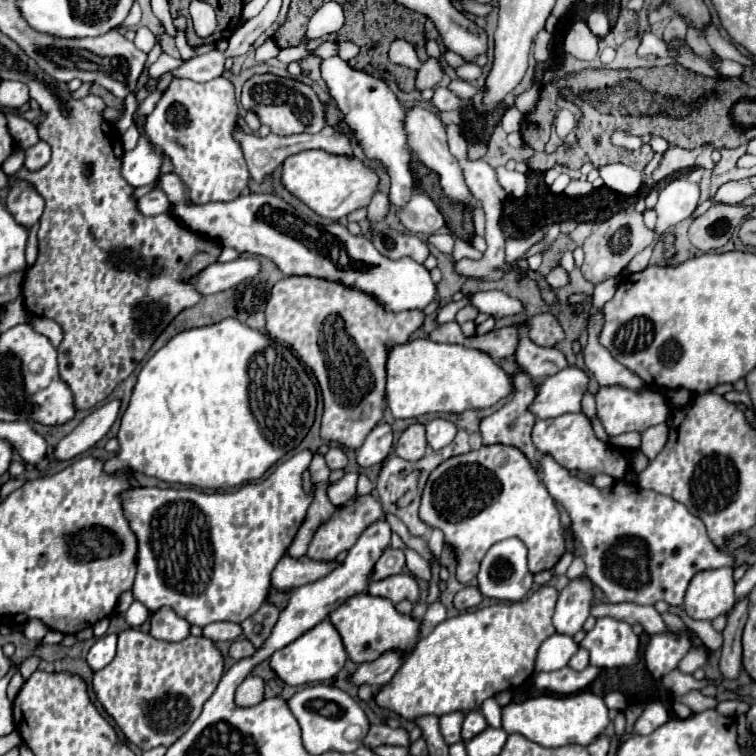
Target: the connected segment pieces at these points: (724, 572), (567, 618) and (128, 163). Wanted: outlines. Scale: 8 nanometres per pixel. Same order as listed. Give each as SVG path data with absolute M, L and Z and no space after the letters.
M732 568L698 572L684 598L684 610L694 620L714 620L728 614L736 604Z
M588 576L570 580L568 586L558 596L554 612L556 632L574 636L590 616L592 602L594 602L594 584L592 580L588 580Z
M140 136L138 146L132 152L126 152L122 158L122 176L134 188L146 186L158 178L160 164L162 164L162 156L148 142L146 136Z

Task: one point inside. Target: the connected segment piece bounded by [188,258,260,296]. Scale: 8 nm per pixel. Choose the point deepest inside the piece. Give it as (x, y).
(217, 277)

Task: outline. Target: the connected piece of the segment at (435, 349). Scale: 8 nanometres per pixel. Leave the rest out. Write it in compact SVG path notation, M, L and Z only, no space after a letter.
M416 338L394 344L386 364L386 404L396 418L418 418L428 412L464 412L466 408L488 408L514 390L512 378L486 354L460 344L438 344L430 338Z

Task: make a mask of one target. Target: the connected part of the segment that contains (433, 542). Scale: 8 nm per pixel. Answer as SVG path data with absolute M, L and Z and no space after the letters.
M434 528L434 530L430 532L430 536L428 536L428 548L430 548L430 552L432 552L436 558L440 558L442 546L444 546L444 536L442 536L440 530Z

